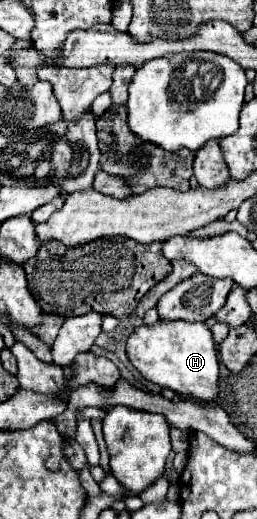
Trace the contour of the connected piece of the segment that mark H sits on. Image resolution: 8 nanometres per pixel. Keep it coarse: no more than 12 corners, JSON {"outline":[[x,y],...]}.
{"outline":[[158,320],[126,352],[146,380],[218,396],[218,352],[204,322]]}

